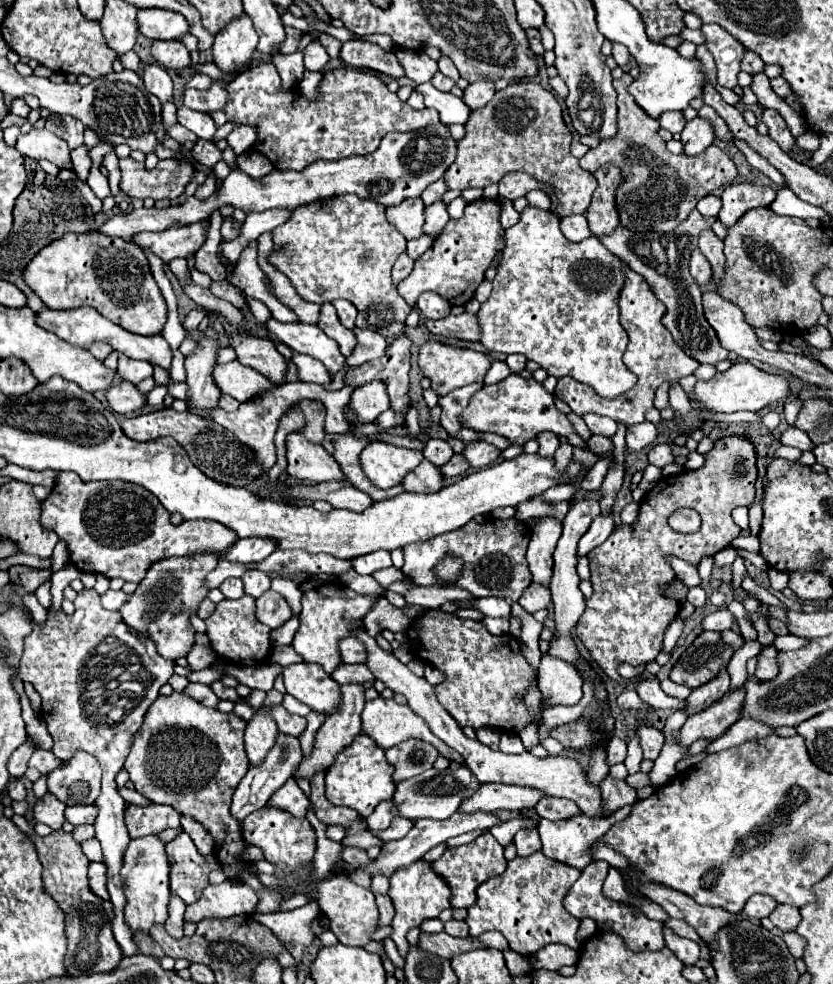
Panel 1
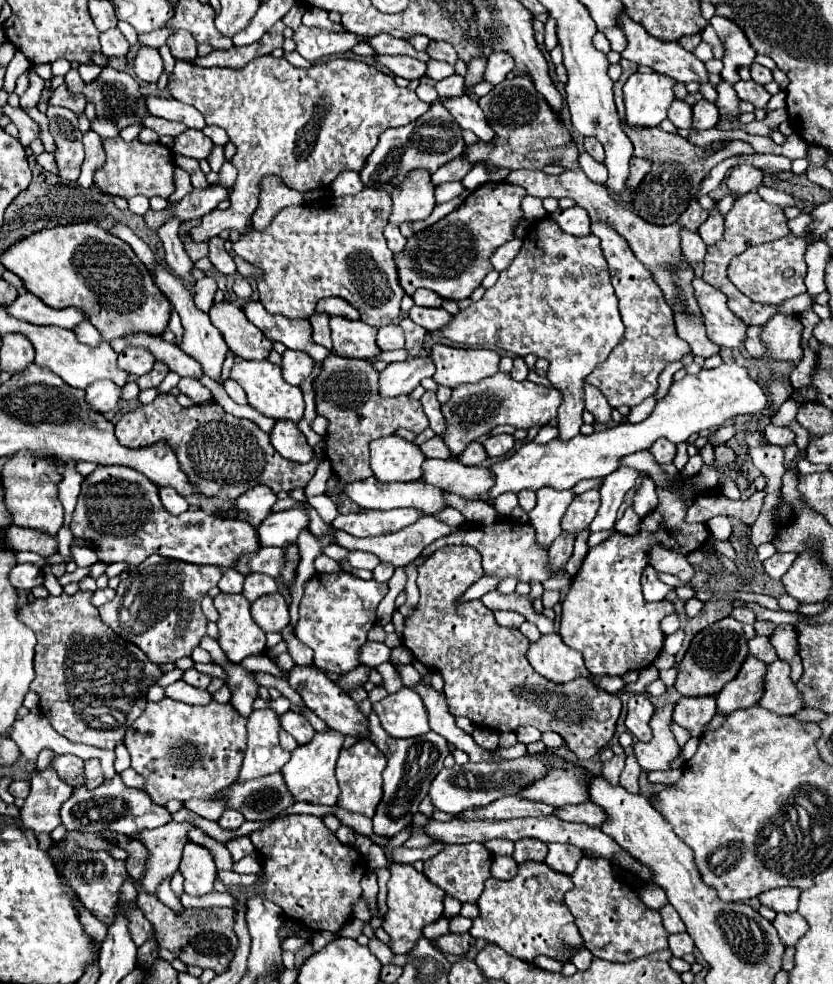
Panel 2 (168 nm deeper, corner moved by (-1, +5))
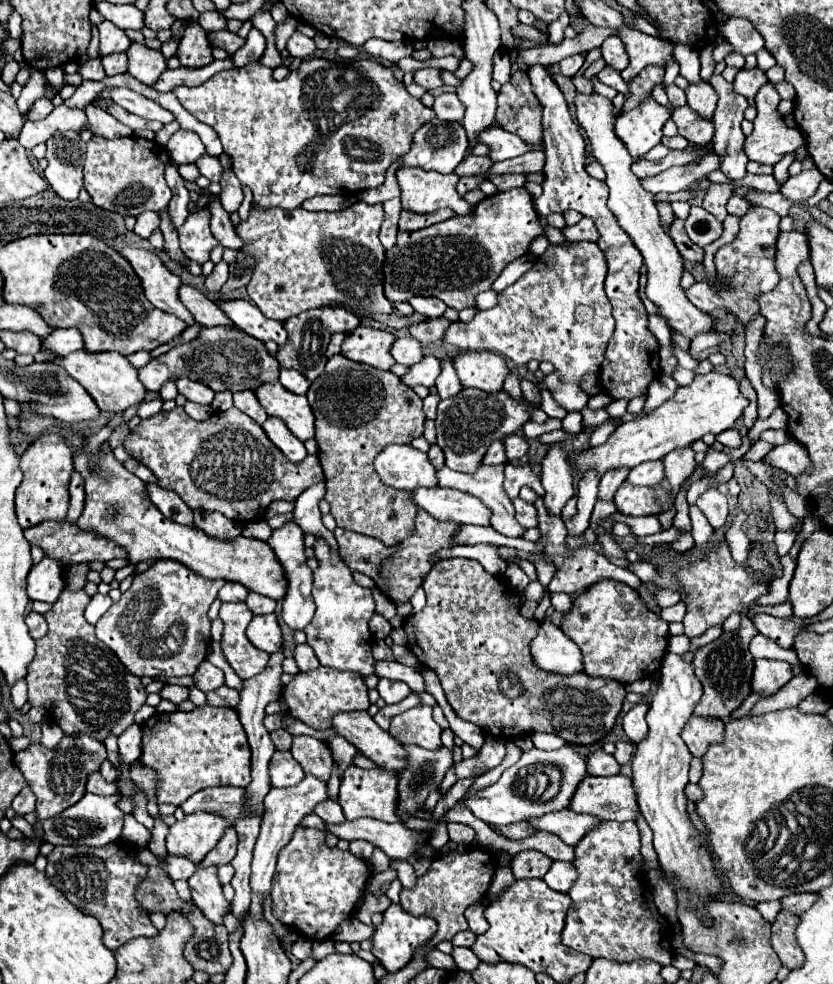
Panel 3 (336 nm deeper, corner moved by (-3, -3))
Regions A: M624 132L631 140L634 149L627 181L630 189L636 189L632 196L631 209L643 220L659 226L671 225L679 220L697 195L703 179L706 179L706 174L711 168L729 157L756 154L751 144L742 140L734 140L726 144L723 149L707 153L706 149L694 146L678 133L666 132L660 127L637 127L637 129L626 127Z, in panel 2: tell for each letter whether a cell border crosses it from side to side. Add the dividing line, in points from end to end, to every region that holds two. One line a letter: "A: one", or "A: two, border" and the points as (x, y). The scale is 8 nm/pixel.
A: two, border (634, 155), (646, 157), (651, 161), (650, 170), (640, 181), (636, 189)

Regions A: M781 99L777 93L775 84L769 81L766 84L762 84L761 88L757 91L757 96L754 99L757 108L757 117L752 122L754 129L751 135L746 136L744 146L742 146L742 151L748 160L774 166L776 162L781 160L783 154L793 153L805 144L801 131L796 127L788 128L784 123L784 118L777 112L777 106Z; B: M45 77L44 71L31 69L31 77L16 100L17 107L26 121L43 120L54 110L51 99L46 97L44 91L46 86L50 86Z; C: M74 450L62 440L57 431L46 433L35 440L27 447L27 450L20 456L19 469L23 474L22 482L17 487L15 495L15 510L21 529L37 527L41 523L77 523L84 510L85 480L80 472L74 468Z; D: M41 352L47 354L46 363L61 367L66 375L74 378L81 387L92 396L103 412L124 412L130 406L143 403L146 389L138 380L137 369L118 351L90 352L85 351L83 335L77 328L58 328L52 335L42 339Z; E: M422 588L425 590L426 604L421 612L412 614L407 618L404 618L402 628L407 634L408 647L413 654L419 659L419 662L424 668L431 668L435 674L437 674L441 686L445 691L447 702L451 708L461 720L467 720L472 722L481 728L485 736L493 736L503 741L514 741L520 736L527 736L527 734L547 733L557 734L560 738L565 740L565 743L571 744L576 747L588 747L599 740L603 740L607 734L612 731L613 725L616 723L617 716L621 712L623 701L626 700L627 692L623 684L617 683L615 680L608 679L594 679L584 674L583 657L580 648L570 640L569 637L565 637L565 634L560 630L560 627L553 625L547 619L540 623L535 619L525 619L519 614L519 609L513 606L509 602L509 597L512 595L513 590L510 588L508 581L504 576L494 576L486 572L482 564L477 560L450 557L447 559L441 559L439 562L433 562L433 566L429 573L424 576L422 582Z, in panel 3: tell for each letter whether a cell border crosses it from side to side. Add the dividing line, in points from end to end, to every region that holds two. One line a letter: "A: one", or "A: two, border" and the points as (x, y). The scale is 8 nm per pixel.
A: one
B: two, border (45, 97), (39, 97), (24, 115)
C: two, border (74, 470), (67, 487), (69, 505), (66, 520)
D: two, border (43, 347), (51, 348), (58, 355), (66, 355), (76, 349), (83, 349)
E: two, border (540, 623), (529, 643), (529, 657), (533, 664), (541, 670), (558, 675), (583, 672)

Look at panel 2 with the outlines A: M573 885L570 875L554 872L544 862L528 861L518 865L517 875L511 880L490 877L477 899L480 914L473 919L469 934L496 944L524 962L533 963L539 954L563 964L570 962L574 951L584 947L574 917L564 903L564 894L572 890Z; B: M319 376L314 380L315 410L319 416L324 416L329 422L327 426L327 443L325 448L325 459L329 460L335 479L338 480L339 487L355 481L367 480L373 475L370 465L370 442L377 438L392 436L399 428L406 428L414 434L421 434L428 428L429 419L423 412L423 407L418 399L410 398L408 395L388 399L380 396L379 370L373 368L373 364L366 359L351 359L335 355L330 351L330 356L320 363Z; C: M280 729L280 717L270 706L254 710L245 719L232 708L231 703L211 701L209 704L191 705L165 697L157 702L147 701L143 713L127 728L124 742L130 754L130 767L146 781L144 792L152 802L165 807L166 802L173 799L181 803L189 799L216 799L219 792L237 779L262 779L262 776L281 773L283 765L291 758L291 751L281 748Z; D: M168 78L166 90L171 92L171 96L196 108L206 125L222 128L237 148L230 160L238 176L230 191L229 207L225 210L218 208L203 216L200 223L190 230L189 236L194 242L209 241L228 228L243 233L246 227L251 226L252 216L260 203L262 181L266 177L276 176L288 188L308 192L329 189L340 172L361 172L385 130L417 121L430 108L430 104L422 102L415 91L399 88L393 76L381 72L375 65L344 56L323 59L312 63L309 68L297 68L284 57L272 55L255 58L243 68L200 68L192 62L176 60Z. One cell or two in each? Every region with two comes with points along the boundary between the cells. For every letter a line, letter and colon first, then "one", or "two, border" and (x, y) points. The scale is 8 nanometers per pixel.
A: one
B: one
C: two, border (247, 719), (245, 725), (247, 733), (246, 748), (243, 752), (239, 768), (239, 778)
D: one

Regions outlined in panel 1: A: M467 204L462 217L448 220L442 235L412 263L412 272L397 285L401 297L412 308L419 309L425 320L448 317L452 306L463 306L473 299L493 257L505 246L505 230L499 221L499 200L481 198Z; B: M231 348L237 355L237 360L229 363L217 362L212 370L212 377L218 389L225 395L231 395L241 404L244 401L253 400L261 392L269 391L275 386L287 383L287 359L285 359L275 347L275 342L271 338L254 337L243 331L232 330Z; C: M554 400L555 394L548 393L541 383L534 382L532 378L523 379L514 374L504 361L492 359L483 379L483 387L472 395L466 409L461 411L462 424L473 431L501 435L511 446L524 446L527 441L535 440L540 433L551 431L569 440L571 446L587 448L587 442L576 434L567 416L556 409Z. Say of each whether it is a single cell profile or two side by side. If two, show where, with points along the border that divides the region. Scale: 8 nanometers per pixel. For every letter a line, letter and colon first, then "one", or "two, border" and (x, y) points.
A: two, border (453, 305), (436, 292), (428, 290), (417, 298), (416, 306)
B: two, border (236, 360), (261, 372), (274, 386)
C: two, border (512, 373), (498, 382), (483, 385)

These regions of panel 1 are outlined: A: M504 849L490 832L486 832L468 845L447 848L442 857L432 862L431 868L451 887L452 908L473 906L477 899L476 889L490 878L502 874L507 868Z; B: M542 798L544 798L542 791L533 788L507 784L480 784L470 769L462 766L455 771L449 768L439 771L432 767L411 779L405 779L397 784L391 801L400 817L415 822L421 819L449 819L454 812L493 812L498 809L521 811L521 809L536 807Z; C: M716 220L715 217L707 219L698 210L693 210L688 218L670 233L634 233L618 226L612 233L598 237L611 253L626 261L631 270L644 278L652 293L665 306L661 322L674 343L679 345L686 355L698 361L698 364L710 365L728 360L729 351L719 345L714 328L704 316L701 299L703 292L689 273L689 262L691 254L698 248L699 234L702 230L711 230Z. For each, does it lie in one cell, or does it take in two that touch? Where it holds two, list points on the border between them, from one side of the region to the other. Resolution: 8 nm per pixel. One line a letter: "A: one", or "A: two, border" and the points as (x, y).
A: one
B: two, border (481, 784), (460, 803), (457, 811)
C: one

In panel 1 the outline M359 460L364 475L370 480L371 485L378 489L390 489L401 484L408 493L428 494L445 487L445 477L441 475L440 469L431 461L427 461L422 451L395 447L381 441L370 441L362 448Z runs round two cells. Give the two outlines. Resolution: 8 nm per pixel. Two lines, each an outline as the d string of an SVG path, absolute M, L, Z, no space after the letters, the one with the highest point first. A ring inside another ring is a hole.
M381 441L368 442L359 456L362 471L371 485L384 490L401 484L405 475L422 459L425 459L422 451L395 447Z
M422 459L422 462L405 475L401 486L408 493L428 494L434 493L445 487L445 477L441 475L440 469L431 461Z

